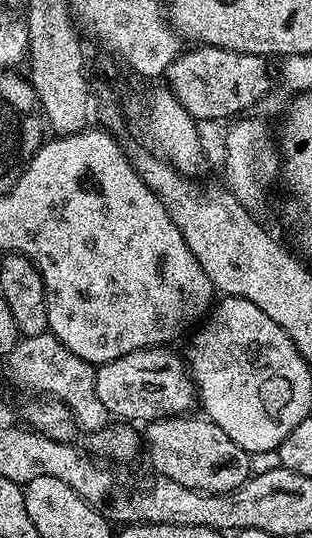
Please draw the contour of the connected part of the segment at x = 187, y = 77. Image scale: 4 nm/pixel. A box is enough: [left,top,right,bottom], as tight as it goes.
[165,44,271,123]

